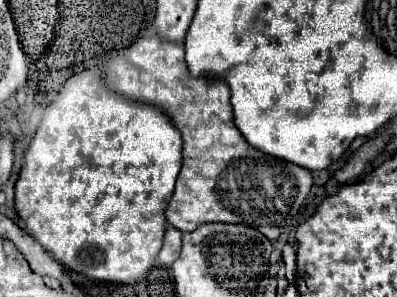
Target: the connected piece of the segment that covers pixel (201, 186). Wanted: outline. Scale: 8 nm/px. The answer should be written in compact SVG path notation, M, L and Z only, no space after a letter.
M156 36L138 38L130 48L122 50L118 56L108 60L102 72L102 80L106 88L132 102L150 104L164 110L164 114L174 122L174 126L182 134L184 140L182 168L176 180L174 196L166 206L166 222L170 226L178 228L180 232L192 232L202 222L234 222L234 224L248 224L252 228L258 228L270 240L280 238L284 228L300 210L306 194L310 192L312 186L310 172L286 160L280 162L270 154L264 156L264 152L252 148L234 126L230 88L224 82L216 82L208 78L204 90L204 78L192 78L186 68L182 44L164 42Z

